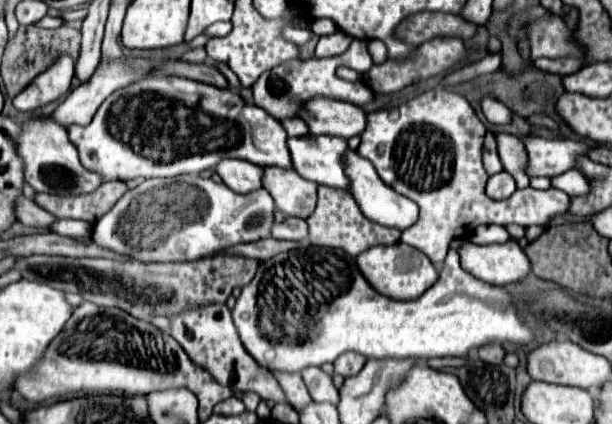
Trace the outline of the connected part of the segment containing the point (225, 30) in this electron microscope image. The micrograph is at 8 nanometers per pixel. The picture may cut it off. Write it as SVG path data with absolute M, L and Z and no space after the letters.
M216 22L210 25L206 30L205 34L209 37L224 37L232 30L231 22Z

